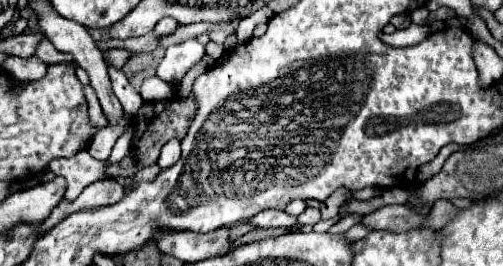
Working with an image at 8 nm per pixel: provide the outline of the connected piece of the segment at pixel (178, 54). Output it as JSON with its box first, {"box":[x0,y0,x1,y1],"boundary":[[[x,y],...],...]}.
{"box":[156,40,204,80],"boundary":[[[186,40],[182,44],[170,46],[164,60],[156,68],[156,76],[162,80],[182,80],[184,74],[200,62],[204,56],[204,46],[198,40]]]}

